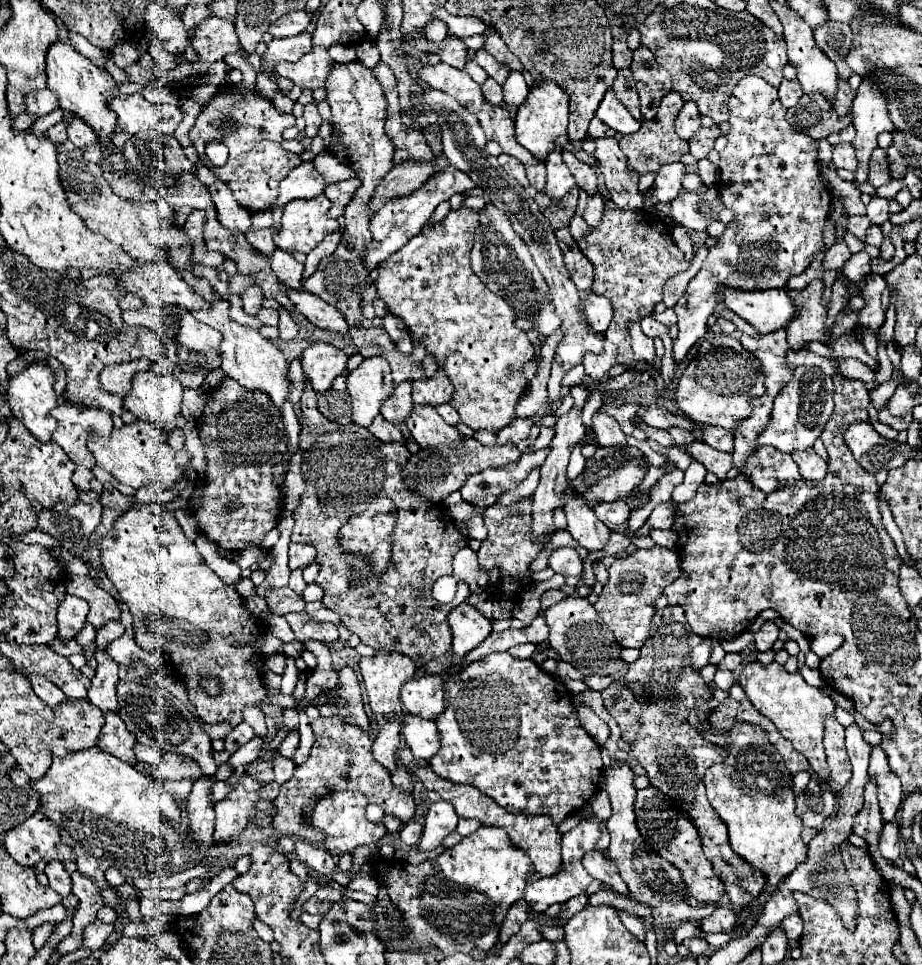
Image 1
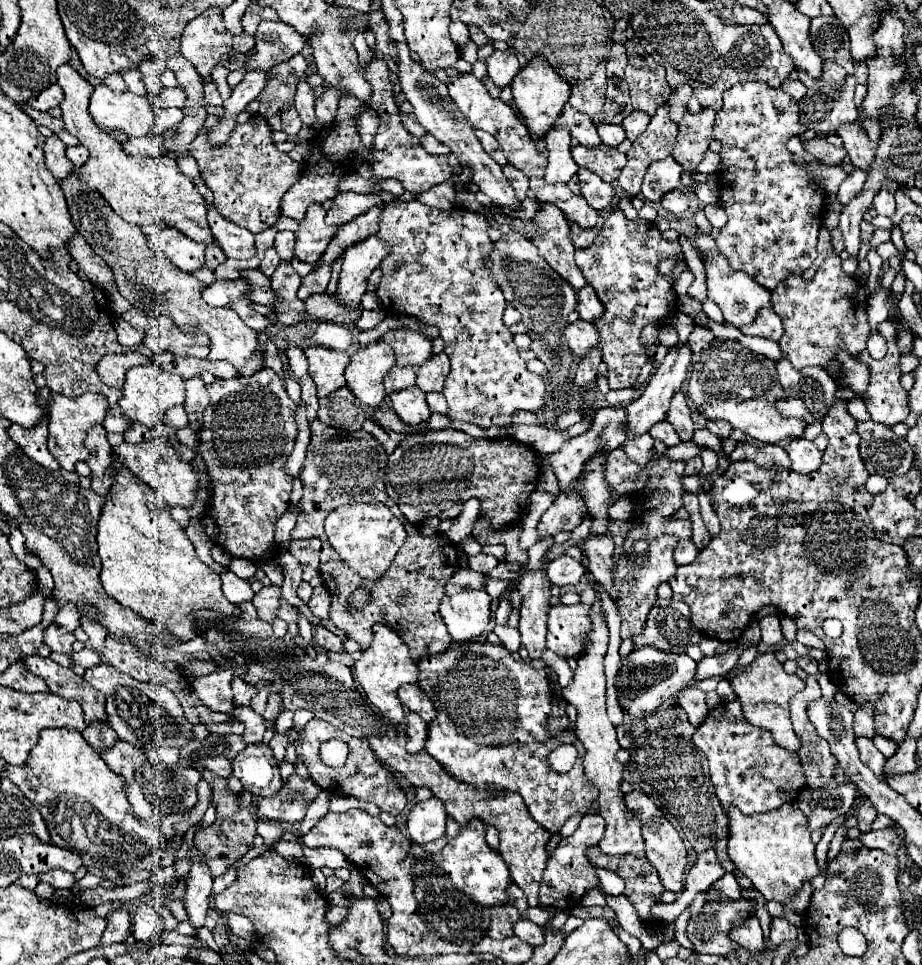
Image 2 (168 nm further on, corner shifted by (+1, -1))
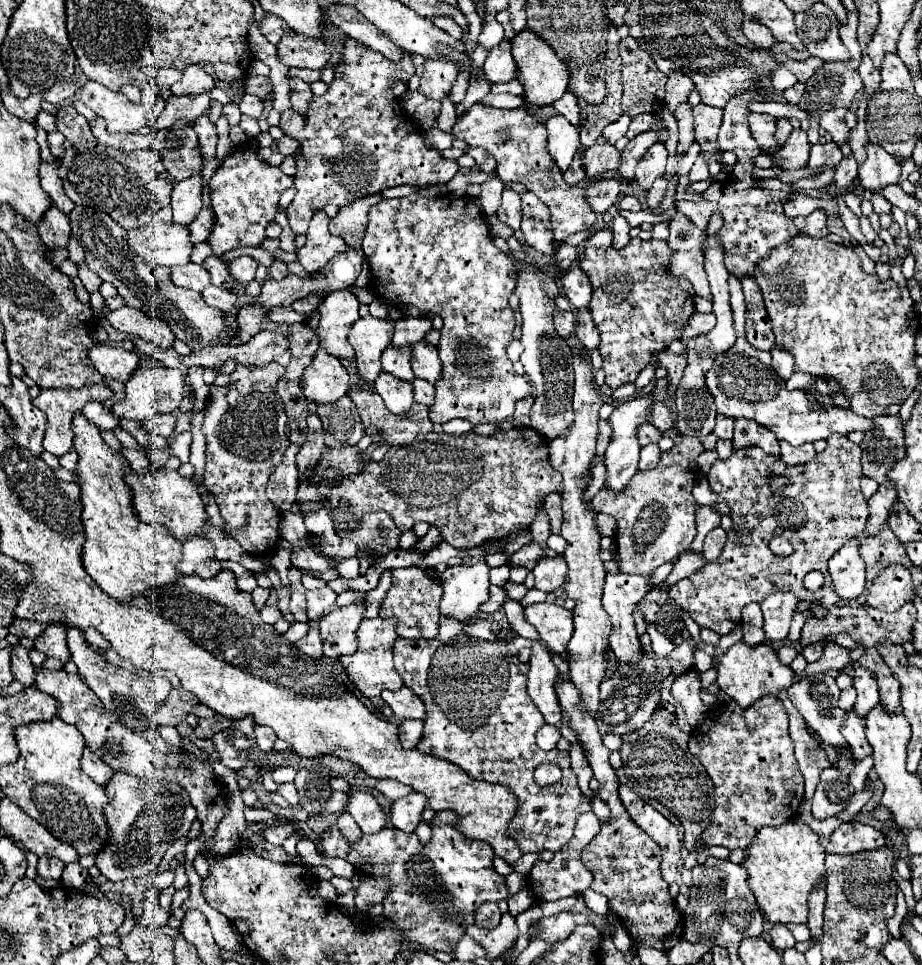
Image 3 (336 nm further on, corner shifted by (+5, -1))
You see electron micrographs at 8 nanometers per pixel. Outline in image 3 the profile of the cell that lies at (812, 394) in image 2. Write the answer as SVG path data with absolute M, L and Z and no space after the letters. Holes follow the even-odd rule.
M773 348L771 356L773 356L773 368L775 368L775 372L783 380L787 380L791 376L791 372L793 372L793 356L789 352L785 352L785 350L779 350L779 348Z

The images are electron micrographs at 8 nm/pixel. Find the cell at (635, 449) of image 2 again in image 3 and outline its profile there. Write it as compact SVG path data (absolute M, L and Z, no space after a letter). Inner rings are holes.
M649 444L645 448L641 448L641 458L639 458L639 470L651 470L657 466L659 462L659 446L657 444Z

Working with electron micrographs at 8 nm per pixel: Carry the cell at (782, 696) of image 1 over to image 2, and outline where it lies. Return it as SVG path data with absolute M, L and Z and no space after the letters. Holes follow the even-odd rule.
M765 652L765 654L759 654L753 662L746 666L746 668L740 674L734 676L729 681L737 700L741 702L743 706L743 714L745 718L759 726L759 728L765 728L773 734L773 740L783 746L783 748L789 748L789 750L799 750L799 740L793 732L793 726L791 726L791 718L789 718L789 700L805 690L805 682L795 676L795 674L787 674L781 666L781 662L777 662L775 654L773 652Z

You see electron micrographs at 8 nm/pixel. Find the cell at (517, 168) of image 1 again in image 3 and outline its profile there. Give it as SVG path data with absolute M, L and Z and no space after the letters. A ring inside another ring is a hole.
M505 188L501 206L497 210L497 218L509 224L513 230L517 230L521 224L521 194L517 194L511 188Z

